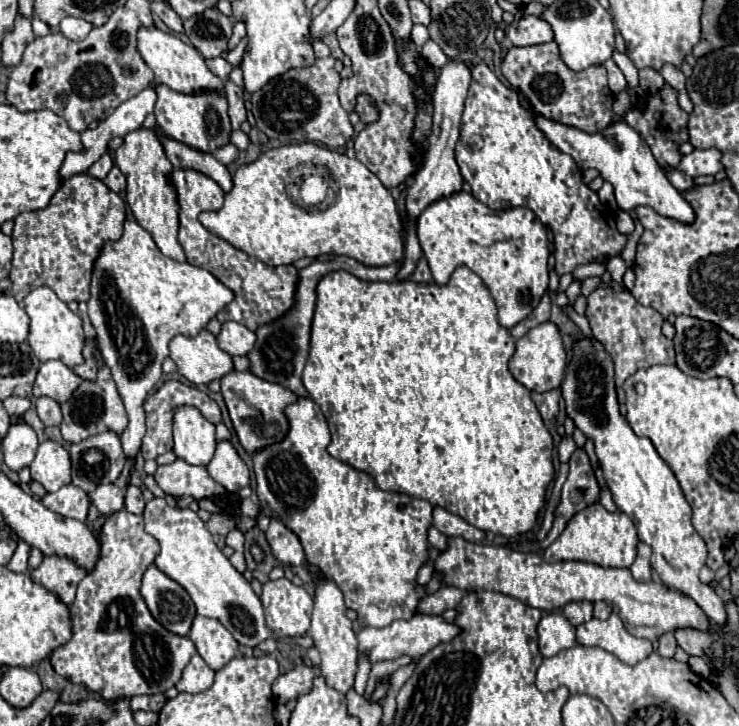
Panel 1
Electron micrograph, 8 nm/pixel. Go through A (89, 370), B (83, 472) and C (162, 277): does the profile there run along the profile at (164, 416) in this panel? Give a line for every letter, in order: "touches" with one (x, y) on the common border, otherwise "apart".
A: apart
B: apart
C: touches (145, 423)

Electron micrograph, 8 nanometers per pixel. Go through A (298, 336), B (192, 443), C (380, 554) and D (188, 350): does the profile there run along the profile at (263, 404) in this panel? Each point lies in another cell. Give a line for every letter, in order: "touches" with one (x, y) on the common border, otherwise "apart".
A: touches (275, 382)
B: apart
C: touches (288, 428)
D: touches (226, 374)

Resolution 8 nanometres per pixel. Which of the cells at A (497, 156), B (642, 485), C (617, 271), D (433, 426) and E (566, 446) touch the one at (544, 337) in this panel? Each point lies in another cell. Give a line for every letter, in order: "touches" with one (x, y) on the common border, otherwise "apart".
A: apart
B: touches (563, 376)
C: apart
D: touches (512, 373)
E: apart

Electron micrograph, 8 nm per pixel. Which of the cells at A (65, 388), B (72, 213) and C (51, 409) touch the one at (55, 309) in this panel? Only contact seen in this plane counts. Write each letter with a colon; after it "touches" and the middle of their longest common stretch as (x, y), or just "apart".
A: touches (60, 361)
B: touches (46, 287)
C: apart

